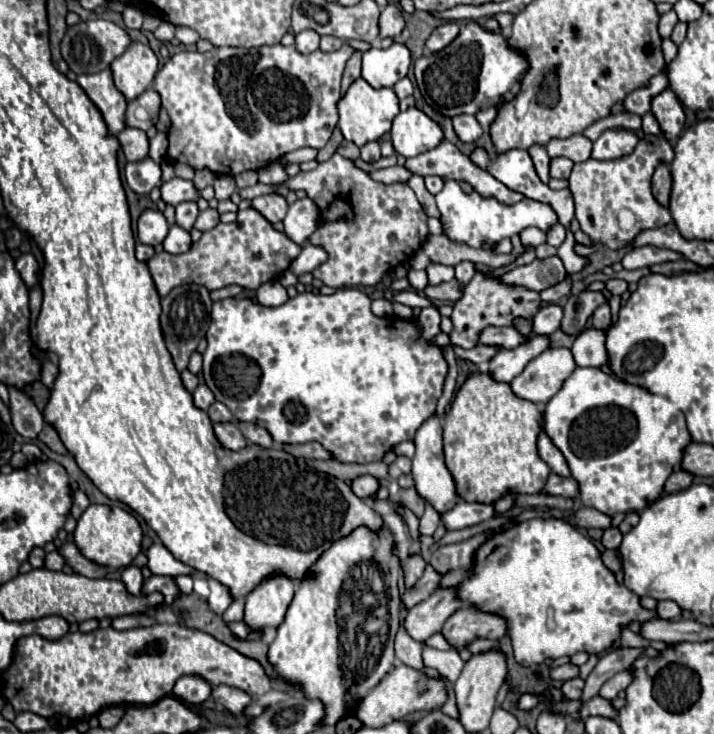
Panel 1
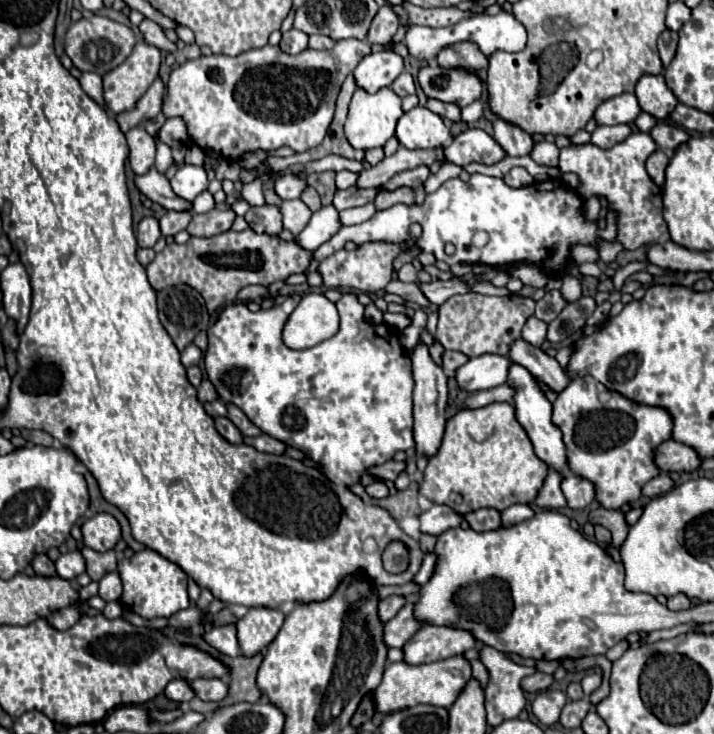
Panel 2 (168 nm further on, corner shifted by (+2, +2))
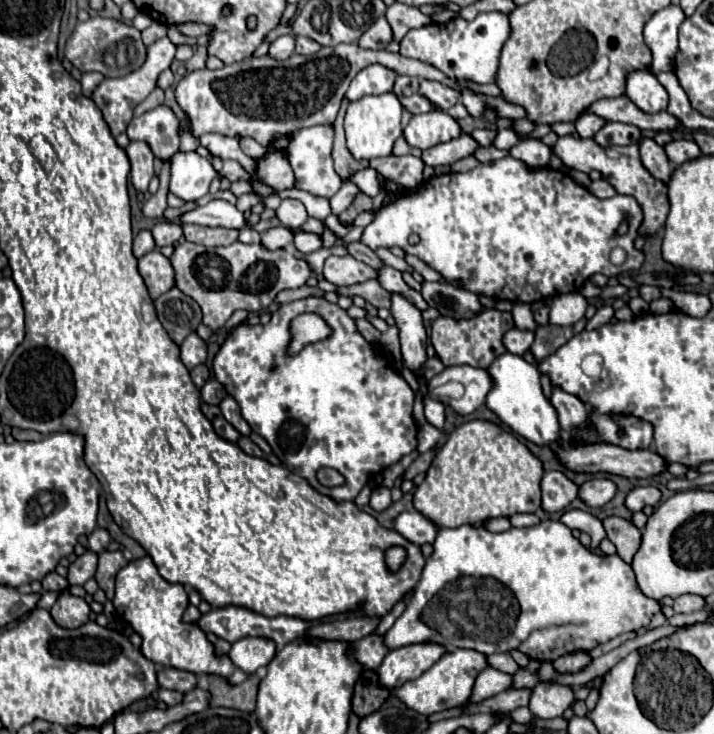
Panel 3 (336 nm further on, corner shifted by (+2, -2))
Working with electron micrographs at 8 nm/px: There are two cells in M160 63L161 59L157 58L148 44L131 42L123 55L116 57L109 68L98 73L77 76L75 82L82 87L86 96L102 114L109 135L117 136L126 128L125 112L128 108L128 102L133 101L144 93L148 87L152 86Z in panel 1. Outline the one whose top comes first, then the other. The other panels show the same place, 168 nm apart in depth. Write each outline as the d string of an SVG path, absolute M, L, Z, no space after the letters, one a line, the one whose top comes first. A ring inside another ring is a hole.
M131 42L109 68L117 90L124 94L126 100L133 101L152 86L160 63L161 59L157 58L148 44Z
M110 68L94 74L78 75L75 82L102 114L109 135L117 136L126 128L125 112L129 101L117 90Z

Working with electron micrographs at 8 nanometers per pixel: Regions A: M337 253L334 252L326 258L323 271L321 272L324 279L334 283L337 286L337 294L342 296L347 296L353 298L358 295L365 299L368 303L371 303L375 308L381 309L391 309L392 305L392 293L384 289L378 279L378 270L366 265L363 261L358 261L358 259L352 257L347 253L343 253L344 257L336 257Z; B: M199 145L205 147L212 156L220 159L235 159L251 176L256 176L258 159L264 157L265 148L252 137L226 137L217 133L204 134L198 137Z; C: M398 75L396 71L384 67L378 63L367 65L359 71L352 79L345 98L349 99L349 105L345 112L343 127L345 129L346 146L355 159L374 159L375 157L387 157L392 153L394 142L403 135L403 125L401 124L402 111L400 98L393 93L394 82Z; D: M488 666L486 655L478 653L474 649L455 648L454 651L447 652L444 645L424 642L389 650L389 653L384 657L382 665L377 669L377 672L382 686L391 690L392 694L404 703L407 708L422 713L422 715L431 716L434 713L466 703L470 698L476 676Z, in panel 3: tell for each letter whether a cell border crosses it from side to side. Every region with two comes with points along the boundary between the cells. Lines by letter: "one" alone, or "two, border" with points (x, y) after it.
A: two, border (376, 280), (368, 279), (360, 283), (337, 288)
B: two, border (238, 139), (237, 144), (241, 150), (257, 159)
C: two, border (392, 91), (361, 96), (349, 102)
D: two, border (447, 652), (417, 677), (407, 680), (391, 690)

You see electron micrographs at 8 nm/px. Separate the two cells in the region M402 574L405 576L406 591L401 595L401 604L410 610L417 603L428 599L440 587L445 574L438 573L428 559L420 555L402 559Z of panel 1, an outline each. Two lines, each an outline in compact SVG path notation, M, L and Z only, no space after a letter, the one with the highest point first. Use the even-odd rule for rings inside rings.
M418 554L402 559L401 570L402 574L405 576L406 590L416 585L424 574L427 564L428 559L424 559Z
M428 563L424 574L416 585L404 591L403 595L401 595L402 606L410 610L410 608L414 607L417 603L428 599L428 596L432 595L432 593L440 587L440 581L442 581L444 575L445 574L438 573L433 565Z

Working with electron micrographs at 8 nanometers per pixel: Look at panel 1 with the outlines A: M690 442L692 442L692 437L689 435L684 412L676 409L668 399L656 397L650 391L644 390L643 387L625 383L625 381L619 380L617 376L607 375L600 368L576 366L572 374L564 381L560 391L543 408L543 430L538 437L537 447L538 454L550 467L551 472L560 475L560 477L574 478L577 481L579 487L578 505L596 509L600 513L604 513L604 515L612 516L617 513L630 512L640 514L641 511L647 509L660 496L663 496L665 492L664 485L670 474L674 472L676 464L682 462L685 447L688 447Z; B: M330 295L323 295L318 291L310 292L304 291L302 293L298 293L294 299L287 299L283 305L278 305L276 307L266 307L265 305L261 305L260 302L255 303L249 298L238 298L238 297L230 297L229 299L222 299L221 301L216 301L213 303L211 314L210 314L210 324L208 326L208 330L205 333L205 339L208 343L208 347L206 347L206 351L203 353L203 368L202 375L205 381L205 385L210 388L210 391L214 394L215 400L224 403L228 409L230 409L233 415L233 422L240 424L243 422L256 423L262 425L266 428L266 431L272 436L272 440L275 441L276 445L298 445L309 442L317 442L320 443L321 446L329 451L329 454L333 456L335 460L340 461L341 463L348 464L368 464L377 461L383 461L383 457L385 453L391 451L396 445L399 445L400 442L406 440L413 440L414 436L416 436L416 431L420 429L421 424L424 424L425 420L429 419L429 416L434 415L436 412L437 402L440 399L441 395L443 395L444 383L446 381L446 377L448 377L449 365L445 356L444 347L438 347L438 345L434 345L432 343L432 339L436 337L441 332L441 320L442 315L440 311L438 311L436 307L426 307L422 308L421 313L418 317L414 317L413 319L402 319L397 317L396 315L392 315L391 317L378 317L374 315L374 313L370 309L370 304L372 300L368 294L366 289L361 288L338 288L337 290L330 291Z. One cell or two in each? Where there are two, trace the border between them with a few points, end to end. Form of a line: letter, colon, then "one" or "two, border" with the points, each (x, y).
A: two, border (542, 432), (561, 452), (571, 477)
B: one

